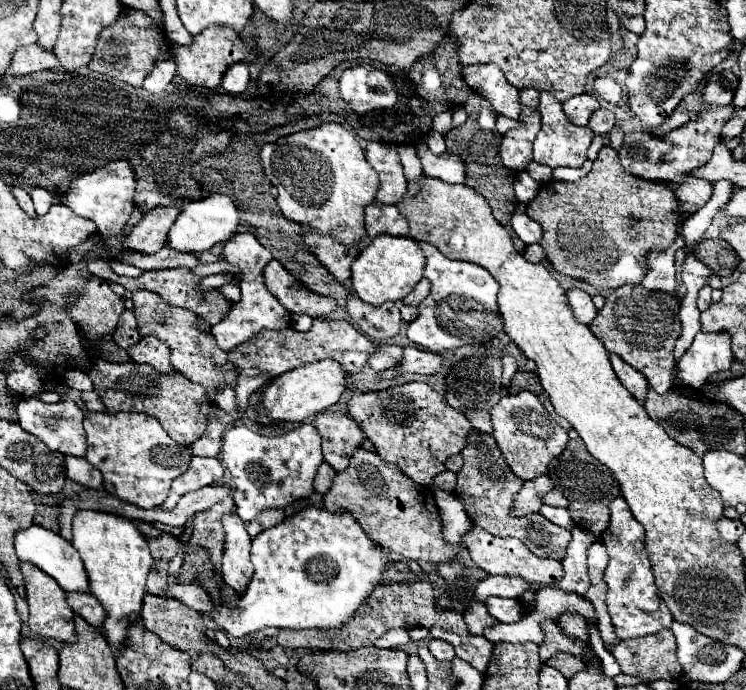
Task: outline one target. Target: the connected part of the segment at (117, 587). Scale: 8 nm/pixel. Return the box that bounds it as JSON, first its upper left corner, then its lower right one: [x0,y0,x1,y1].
[72,510,152,650]

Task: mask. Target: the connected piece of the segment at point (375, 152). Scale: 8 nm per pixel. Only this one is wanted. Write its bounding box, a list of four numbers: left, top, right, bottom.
[366,142,408,206]

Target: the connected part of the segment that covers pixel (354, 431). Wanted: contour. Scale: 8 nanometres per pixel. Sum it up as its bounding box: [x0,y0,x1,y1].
[312,412,366,472]

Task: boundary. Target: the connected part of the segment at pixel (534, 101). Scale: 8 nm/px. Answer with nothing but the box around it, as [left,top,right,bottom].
[520,88,538,110]

